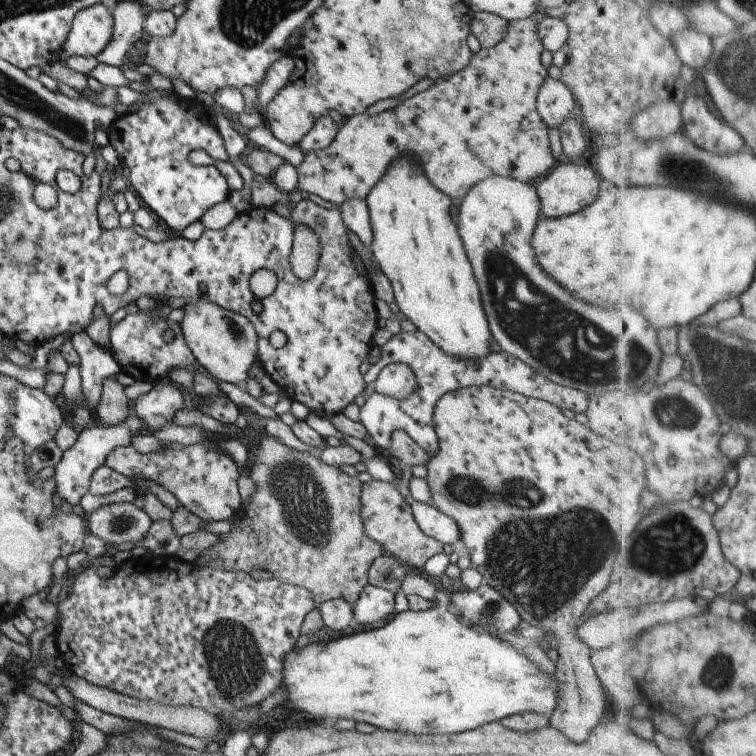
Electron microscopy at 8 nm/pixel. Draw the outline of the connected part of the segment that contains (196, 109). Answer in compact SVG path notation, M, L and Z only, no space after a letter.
M150 92L145 96L144 105L137 105L130 112L112 116L107 120L108 144L117 152L120 164L129 170L127 180L140 200L145 203L146 208L151 210L173 233L181 233L191 223L199 221L210 207L224 202L229 194L227 184L215 166L212 164L192 166L187 161L187 154L192 150L203 150L211 161L228 161L227 155L216 126L206 123L207 116L204 114L203 104L185 100L174 92Z

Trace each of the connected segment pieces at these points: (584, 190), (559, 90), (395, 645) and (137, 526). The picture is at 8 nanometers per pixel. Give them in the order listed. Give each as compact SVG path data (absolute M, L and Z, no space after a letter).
M564 160L563 163L554 166L546 176L536 181L533 188L541 216L545 219L557 219L573 214L573 212L579 212L585 206L593 203L598 194L598 188L602 185L603 183L595 174L590 162Z
M547 76L536 95L537 117L547 128L558 129L576 110L573 94L561 80Z
M440 592L436 596L436 606L428 610L412 612L410 609L405 612L396 613L387 624L369 630L368 632L359 632L359 634L349 634L349 636L341 636L337 640L331 640L327 644L313 643L307 644L299 652L292 650L284 659L284 676L282 677L281 687L287 689L287 706L293 710L299 710L303 714L307 714L309 718L327 718L327 720L335 720L335 718L349 718L355 722L367 722L375 728L381 730L397 730L397 732L411 732L411 734L449 734L449 732L461 732L461 730L469 730L487 722L495 722L501 720L505 716L512 716L522 713L536 713L539 715L550 716L553 710L560 702L558 697L558 685L553 677L549 678L543 670L539 670L535 664L532 664L517 650L514 650L506 641L499 638L499 635L491 636L487 632L475 630L472 624L467 624L457 618L450 609L449 596L445 592Z
M114 503L95 510L91 515L84 515L84 518L88 533L105 543L131 544L133 549L129 552L132 557L145 557L150 554L142 543L152 522L133 503Z

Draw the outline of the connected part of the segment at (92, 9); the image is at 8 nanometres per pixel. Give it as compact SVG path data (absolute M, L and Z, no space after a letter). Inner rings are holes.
M105 2L80 9L70 23L58 60L65 61L69 56L95 57L105 48L111 34L112 17Z

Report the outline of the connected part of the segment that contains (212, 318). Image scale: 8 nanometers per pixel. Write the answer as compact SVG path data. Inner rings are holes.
M202 299L189 301L183 309L185 315L179 324L193 359L217 380L243 385L250 374L250 367L258 359L258 337L250 321Z

